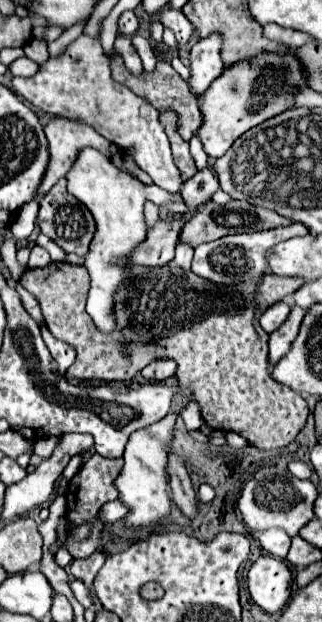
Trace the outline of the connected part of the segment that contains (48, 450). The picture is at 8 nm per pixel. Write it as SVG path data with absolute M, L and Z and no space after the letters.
M48 436L48 438L40 438L36 440L36 448L34 454L38 454L40 458L50 458L54 454L54 446L58 446L58 436Z

